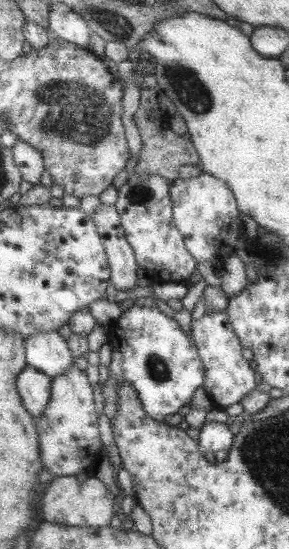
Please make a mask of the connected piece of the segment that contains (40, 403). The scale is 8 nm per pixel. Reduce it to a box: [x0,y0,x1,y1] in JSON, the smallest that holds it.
[16,366,53,417]

